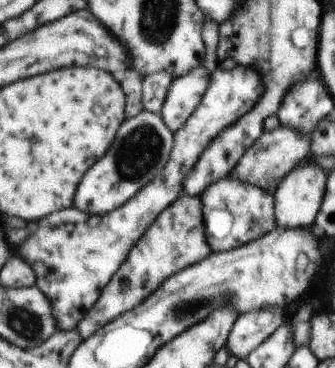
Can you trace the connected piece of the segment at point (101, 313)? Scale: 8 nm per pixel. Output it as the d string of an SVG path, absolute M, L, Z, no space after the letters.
M179 196L167 209L164 209L155 221L147 228L141 239L131 248L127 259L103 288L102 295L95 305L77 324L76 330L82 341L93 335L105 324L113 321L121 314L136 308L148 298L171 275L181 269L205 259L211 255L211 247L205 239L203 227L202 201L199 196Z

